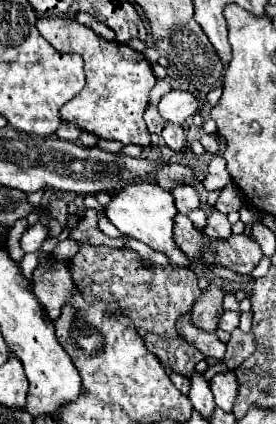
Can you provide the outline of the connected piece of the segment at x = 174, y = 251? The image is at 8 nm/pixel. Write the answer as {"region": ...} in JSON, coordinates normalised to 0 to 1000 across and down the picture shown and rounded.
{"region":[[[478,429],[449,443],[435,443],[435,453],[420,453],[399,472],[399,481],[384,486],[384,509],[391,519],[457,557],[493,561],[522,575],[536,575],[558,590],[594,594],[623,623],[638,627],[688,627],[688,613],[667,594],[645,590],[630,561],[623,561],[623,533],[630,533],[630,509],[645,505],[638,486],[630,486],[630,467],[616,453],[587,448],[580,439],[565,439],[558,429]]]}

